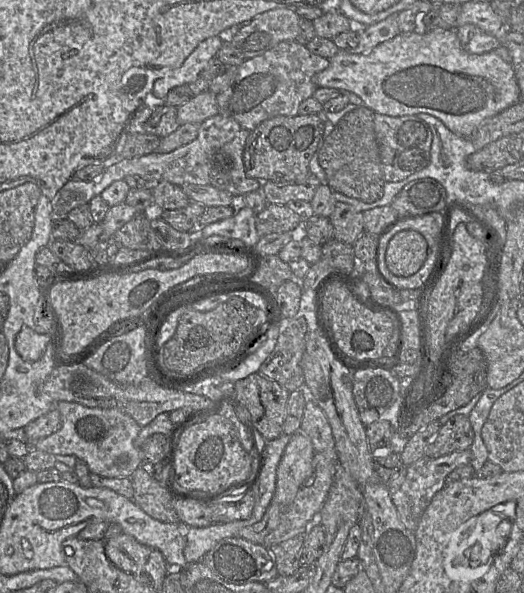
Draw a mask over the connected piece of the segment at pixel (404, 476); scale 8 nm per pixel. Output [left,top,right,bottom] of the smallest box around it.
[385,449,470,532]

